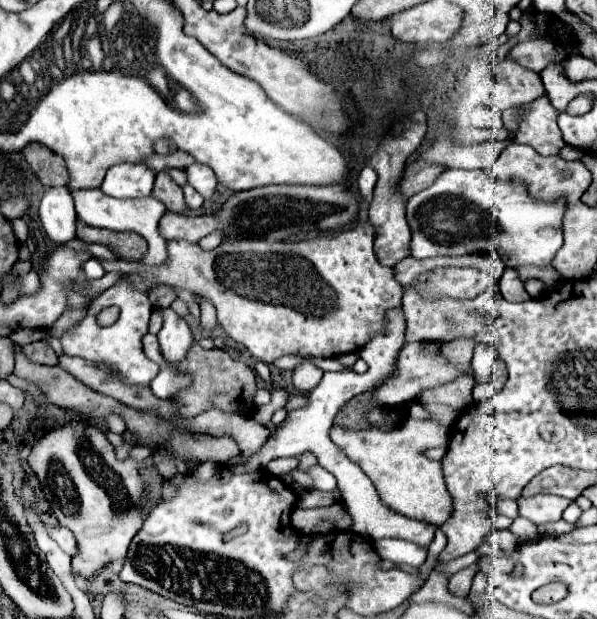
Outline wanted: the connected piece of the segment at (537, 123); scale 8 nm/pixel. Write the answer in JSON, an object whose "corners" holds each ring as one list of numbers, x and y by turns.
{"corners":[[541,96,535,100,525,120,523,116,525,106,519,110,519,128,515,132,515,142,529,144,543,156,559,154,559,150,565,146,565,140,557,126,557,110,551,106,549,98]]}

